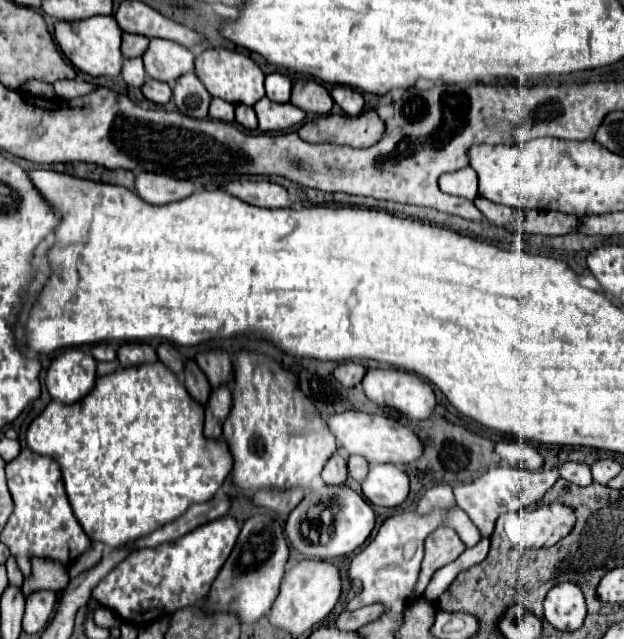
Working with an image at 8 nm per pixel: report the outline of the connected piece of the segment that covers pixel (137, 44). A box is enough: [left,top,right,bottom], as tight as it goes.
[122,33,148,57]

